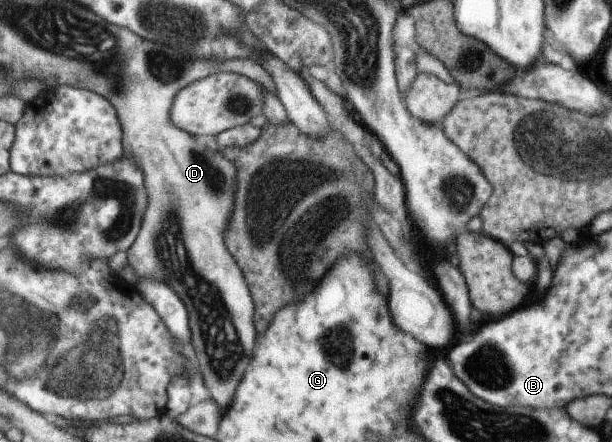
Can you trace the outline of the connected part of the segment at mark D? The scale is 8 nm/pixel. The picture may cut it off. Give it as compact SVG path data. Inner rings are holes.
M102 18L96 19L96 21L102 23L108 29L108 33L112 33L118 41L118 47L116 47L118 51L116 51L114 61L120 61L120 63L106 63L106 67L110 67L110 65L118 67L114 71L114 75L112 75L112 69L100 69L100 71L88 69L86 63L80 63L74 59L64 59L62 55L58 55L60 61L56 65L52 65L56 57L48 57L50 65L38 65L38 67L42 67L44 73L54 73L56 77L62 77L62 79L56 79L56 85L61 85L60 88L96 89L96 93L107 97L116 106L119 116L123 120L125 135L123 143L126 145L134 143L134 149L131 149L129 154L135 157L143 169L145 185L148 185L149 191L149 206L145 213L143 228L130 248L128 261L139 277L156 276L179 293L189 311L189 324L193 333L192 341L194 341L194 349L198 353L204 385L209 390L210 398L215 399L222 409L226 409L224 411L224 415L226 415L231 408L238 384L247 372L248 364L252 361L257 340L253 316L255 312L253 295L247 279L240 272L240 268L225 242L225 231L235 206L237 167L223 156L221 148L212 151L206 145L198 143L191 133L180 129L173 122L171 113L176 96L185 87L215 73L236 72L248 76L260 82L274 95L277 95L277 85L272 74L269 74L264 66L254 60L246 58L208 60L199 56L192 59L191 54L187 54L183 49L163 46L150 40L144 41L131 29L110 25L110 22ZM100 73L108 75L108 77L98 79ZM134 79L138 79L142 85L132 85ZM132 127L136 127L140 133L132 133Z

